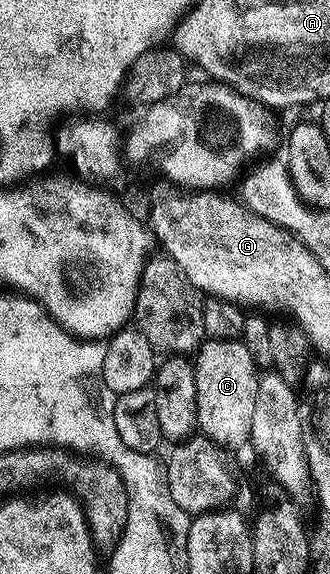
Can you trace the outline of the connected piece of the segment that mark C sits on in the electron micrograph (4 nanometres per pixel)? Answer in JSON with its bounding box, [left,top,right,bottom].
[195,341,259,451]

